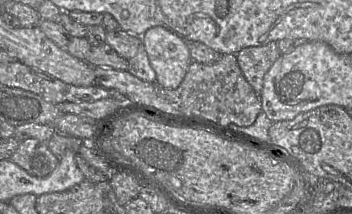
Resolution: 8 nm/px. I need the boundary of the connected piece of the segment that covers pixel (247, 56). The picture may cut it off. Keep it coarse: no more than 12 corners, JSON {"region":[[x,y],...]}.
{"region":[[277,42],[246,47],[236,56],[261,97],[264,77],[281,56]]}

